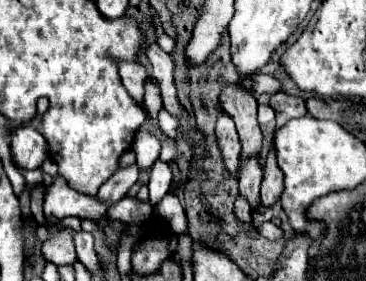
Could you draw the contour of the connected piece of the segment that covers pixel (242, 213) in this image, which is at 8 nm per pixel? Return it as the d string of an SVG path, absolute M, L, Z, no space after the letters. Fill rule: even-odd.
M238 195L238 199L236 199L234 213L236 213L236 217L238 217L242 223L250 223L250 221L252 221L252 215L250 215L250 205L248 205L248 201L246 201L242 195Z

